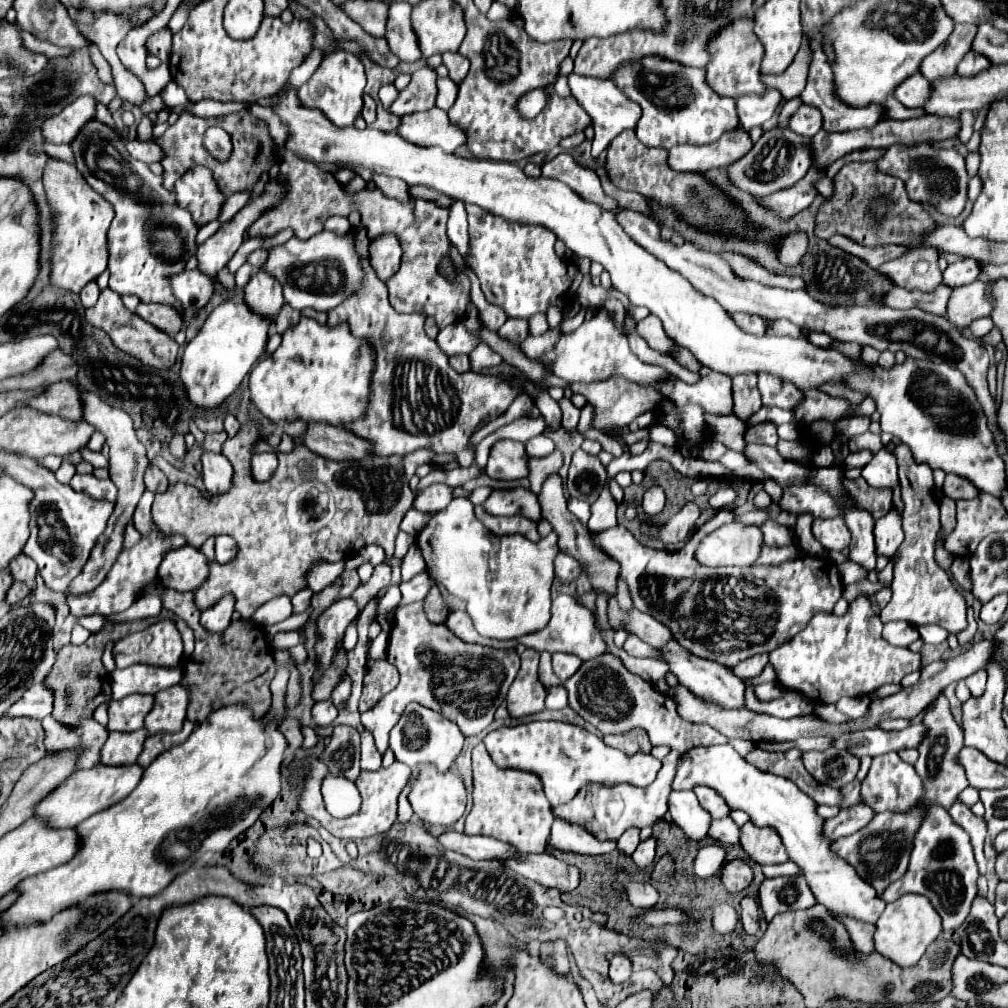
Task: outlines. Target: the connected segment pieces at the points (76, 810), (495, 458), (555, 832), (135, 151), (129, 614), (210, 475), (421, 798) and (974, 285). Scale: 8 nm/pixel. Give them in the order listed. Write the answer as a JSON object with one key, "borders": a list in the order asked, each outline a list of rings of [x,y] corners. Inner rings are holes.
{"borders":[[[[139,764],[129,766],[95,766],[89,770],[79,770],[77,774],[71,774],[63,786],[53,790],[39,806],[35,808],[35,816],[43,818],[51,828],[75,828],[79,822],[87,820],[95,812],[101,812],[117,802],[121,802],[125,796],[131,794],[131,790],[139,784],[143,776],[143,768]]],[[[499,440],[491,448],[485,472],[495,480],[527,478],[527,452],[525,444],[513,440]]],[[[555,820],[549,836],[549,846],[559,850],[559,852],[573,852],[573,854],[587,854],[587,856],[597,856],[597,854],[607,854],[617,848],[615,842],[599,842],[595,840],[593,834],[589,834],[585,828],[577,824],[567,824],[563,820]]],[[[149,136],[147,140],[129,140],[127,150],[135,160],[143,160],[145,164],[163,160],[163,150],[157,146],[153,136]]],[[[147,594],[138,598],[133,605],[124,612],[111,614],[107,619],[112,623],[144,619],[158,616],[162,610],[162,602],[158,595]]],[[[203,452],[201,464],[203,464],[203,472],[201,472],[203,484],[205,484],[209,494],[223,494],[231,488],[233,468],[223,454]]],[[[423,766],[417,782],[413,784],[413,790],[409,794],[409,802],[413,806],[415,816],[429,824],[429,826],[453,826],[465,812],[465,802],[467,802],[467,792],[463,786],[463,780],[455,772],[445,772],[439,774],[433,766]]],[[[971,282],[967,286],[959,286],[951,292],[951,302],[947,302],[945,318],[953,322],[957,328],[967,330],[969,324],[977,318],[991,314],[991,302],[985,298],[987,286],[993,282]]]]}

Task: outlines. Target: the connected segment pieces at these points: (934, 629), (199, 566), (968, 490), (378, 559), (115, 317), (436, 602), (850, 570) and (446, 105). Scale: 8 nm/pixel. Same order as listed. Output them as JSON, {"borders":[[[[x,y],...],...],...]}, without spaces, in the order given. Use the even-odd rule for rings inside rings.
{"borders":[[[[925,624],[925,626],[917,626],[919,634],[921,634],[921,640],[925,644],[941,644],[947,640],[949,632],[945,632],[943,628],[935,626],[935,624]]],[[[193,546],[169,550],[159,566],[159,580],[165,588],[195,592],[209,574],[209,560]]],[[[947,474],[945,484],[943,484],[943,492],[951,500],[971,500],[971,498],[977,498],[977,494],[979,494],[969,480],[955,476],[955,474]]],[[[367,546],[367,548],[355,552],[351,558],[347,558],[345,568],[355,570],[355,568],[359,568],[359,566],[365,564],[365,562],[371,562],[373,566],[377,566],[377,564],[381,564],[383,560],[385,560],[385,552],[383,552],[381,546]]],[[[111,288],[101,290],[101,296],[99,296],[97,304],[93,308],[87,308],[85,316],[87,316],[87,322],[105,330],[119,350],[131,354],[139,362],[143,362],[151,368],[171,368],[177,362],[177,348],[179,346],[175,344],[175,340],[171,336],[155,330],[155,326],[149,326],[147,322],[143,322],[143,318],[139,318],[137,314],[129,312],[123,306],[121,296],[115,294]]],[[[433,588],[433,590],[427,594],[427,598],[425,598],[425,614],[427,614],[427,618],[429,618],[431,622],[435,622],[435,624],[445,624],[447,618],[449,618],[449,614],[453,614],[453,612],[455,612],[455,608],[451,608],[451,606],[443,600],[439,588]]],[[[849,560],[839,562],[837,568],[839,568],[839,572],[841,572],[841,578],[843,578],[843,574],[845,574],[845,584],[853,584],[853,582],[859,582],[861,578],[863,578],[863,580],[867,578],[867,572],[865,572],[861,566],[857,566],[857,564],[849,562]]],[[[437,78],[437,102],[435,106],[441,110],[449,110],[457,98],[457,84],[449,78]]]]}

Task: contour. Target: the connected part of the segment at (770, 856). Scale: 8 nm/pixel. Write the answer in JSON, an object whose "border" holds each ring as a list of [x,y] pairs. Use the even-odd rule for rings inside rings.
{"border":[[[753,822],[741,826],[739,844],[757,864],[783,864],[789,860],[779,834],[771,828],[757,828]]]}

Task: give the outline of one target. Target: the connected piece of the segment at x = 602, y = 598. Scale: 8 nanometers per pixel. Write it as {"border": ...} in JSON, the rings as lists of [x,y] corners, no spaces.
{"border":[[[597,594],[595,606],[597,606],[599,618],[601,618],[601,628],[609,630],[609,624],[607,624],[607,596],[605,596],[605,594]]]}

